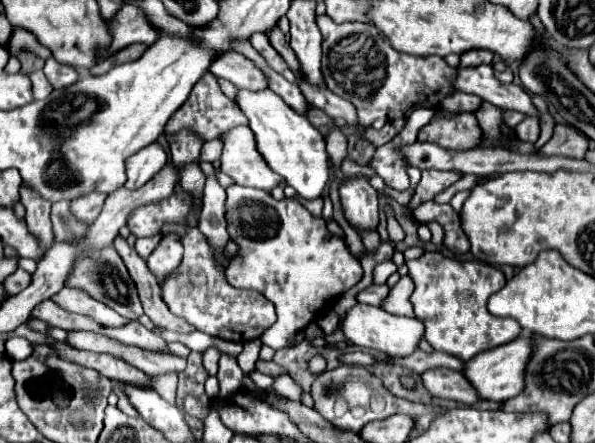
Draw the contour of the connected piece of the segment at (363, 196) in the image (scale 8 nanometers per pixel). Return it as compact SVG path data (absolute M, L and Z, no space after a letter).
M349 175L349 179L339 187L341 205L345 219L353 229L375 229L379 223L379 201L377 191L371 187L365 175Z

